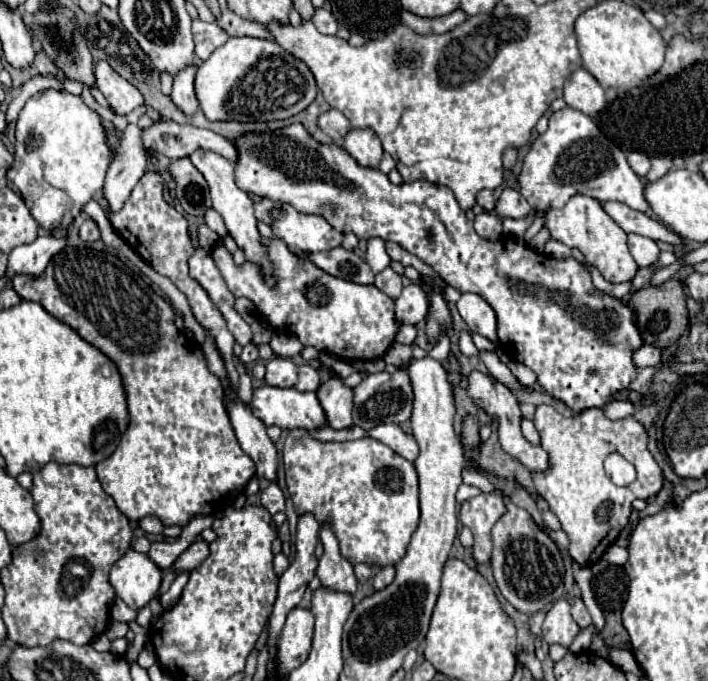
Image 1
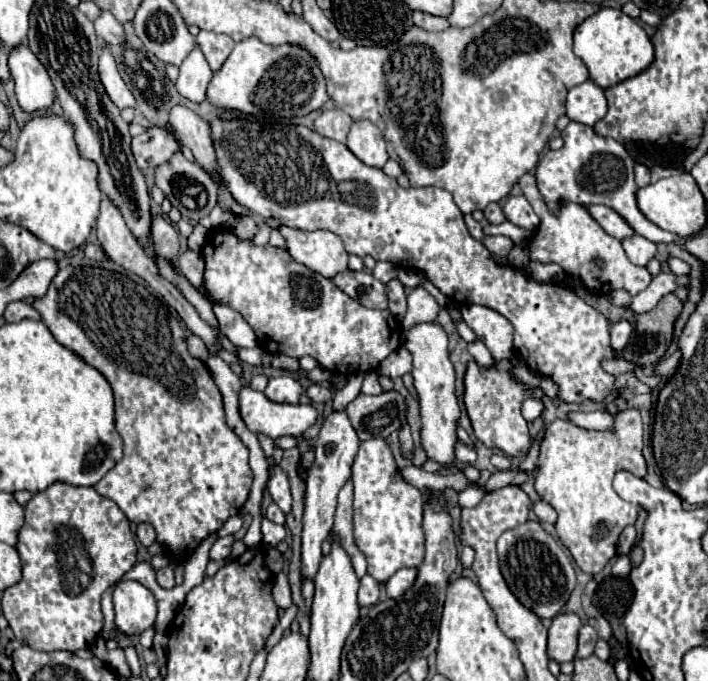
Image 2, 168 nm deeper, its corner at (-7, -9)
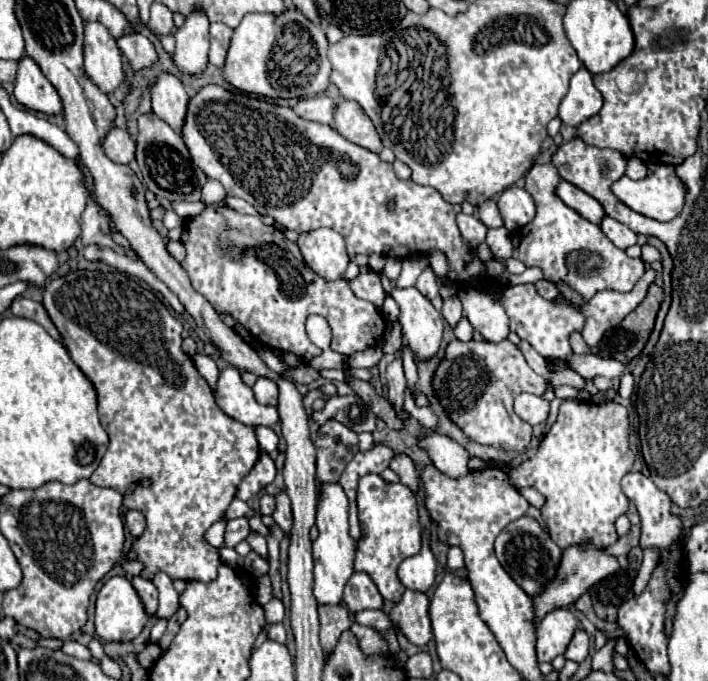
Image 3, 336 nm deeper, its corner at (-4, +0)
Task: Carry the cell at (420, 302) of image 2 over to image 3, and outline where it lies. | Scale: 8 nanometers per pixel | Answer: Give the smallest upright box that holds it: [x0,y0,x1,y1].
[416,268,438,300]

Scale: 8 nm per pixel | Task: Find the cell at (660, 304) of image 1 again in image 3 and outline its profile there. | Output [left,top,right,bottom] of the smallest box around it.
[598,284,664,364]

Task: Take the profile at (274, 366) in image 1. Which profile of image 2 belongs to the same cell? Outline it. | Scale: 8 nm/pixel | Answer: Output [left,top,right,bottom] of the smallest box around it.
[265,375,303,403]

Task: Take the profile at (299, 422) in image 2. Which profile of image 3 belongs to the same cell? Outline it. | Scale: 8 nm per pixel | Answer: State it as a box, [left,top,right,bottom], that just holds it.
[214,366,278,426]

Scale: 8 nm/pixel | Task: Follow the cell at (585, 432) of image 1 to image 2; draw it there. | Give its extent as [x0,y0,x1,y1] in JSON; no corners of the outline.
[535,409,647,575]

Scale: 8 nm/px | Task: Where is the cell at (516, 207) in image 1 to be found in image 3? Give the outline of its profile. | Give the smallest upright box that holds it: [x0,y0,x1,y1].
[498,188,534,230]

